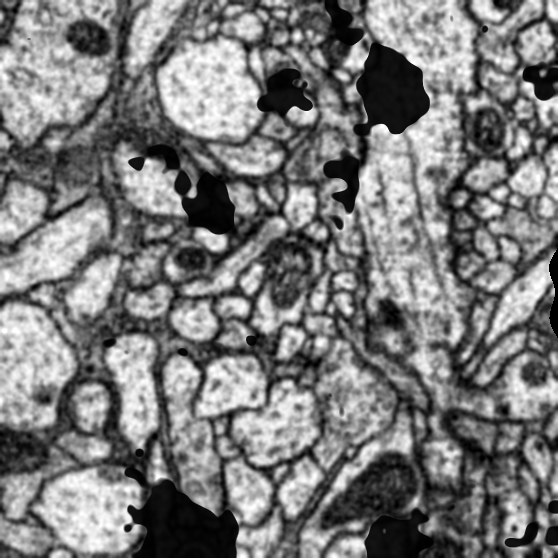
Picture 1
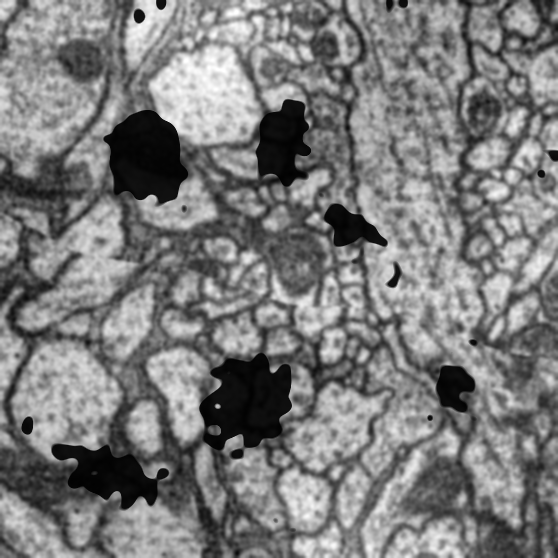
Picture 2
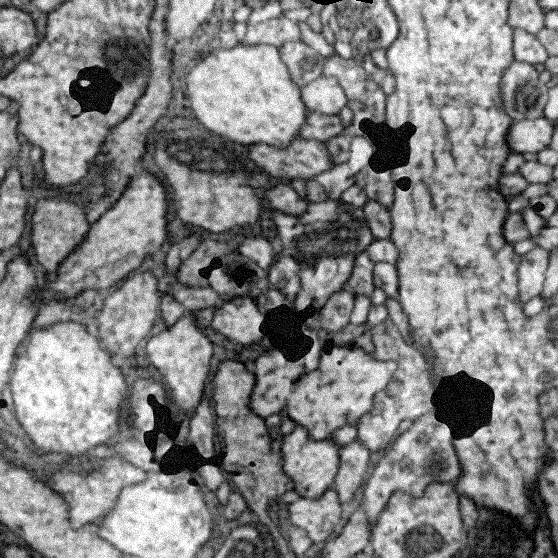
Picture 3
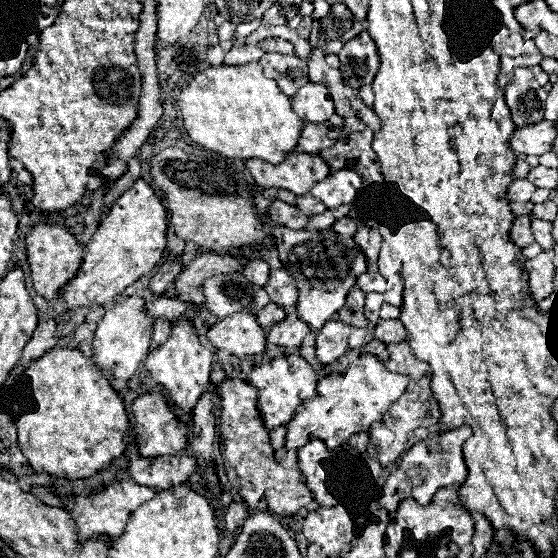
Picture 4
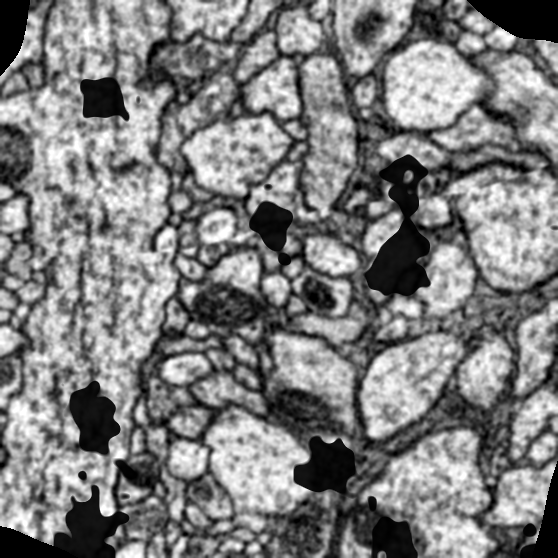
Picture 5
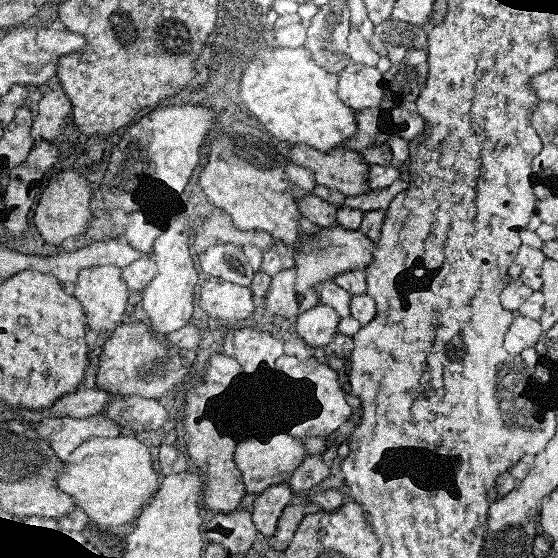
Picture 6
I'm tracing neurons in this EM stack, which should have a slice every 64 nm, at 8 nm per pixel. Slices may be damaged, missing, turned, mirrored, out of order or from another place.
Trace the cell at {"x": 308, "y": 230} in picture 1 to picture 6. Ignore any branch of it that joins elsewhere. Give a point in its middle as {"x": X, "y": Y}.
{"x": 348, "y": 218}

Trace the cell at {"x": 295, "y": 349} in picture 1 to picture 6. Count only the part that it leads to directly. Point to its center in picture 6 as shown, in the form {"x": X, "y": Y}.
{"x": 317, "y": 327}

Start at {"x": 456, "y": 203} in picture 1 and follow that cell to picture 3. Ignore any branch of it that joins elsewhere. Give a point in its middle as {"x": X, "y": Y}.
{"x": 514, "y": 162}

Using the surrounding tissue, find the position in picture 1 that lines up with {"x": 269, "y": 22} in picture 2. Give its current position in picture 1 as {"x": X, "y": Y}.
{"x": 285, "y": 22}

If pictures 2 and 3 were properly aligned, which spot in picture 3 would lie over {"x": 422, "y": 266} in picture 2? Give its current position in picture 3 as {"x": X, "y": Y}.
{"x": 455, "y": 247}

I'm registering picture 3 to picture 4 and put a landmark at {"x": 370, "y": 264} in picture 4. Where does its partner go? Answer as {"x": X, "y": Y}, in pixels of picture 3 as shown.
{"x": 381, "y": 233}

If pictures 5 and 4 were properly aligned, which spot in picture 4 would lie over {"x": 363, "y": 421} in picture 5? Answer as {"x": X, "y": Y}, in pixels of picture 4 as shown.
{"x": 159, "y": 187}

